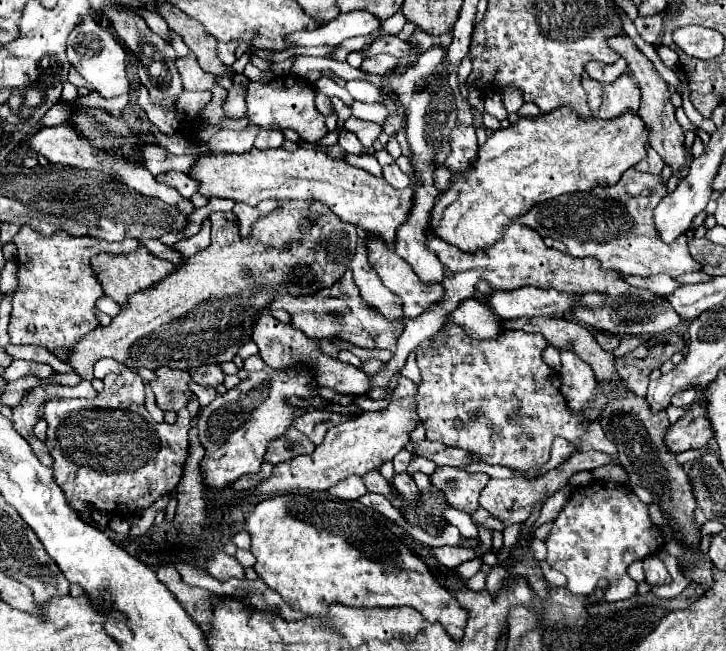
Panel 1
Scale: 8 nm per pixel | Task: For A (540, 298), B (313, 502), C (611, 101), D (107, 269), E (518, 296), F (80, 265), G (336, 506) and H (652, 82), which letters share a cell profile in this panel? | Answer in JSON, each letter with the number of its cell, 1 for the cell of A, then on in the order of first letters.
{"A":1,"B":2,"C":3,"D":4,"E":1,"F":5,"G":2,"H":6}

